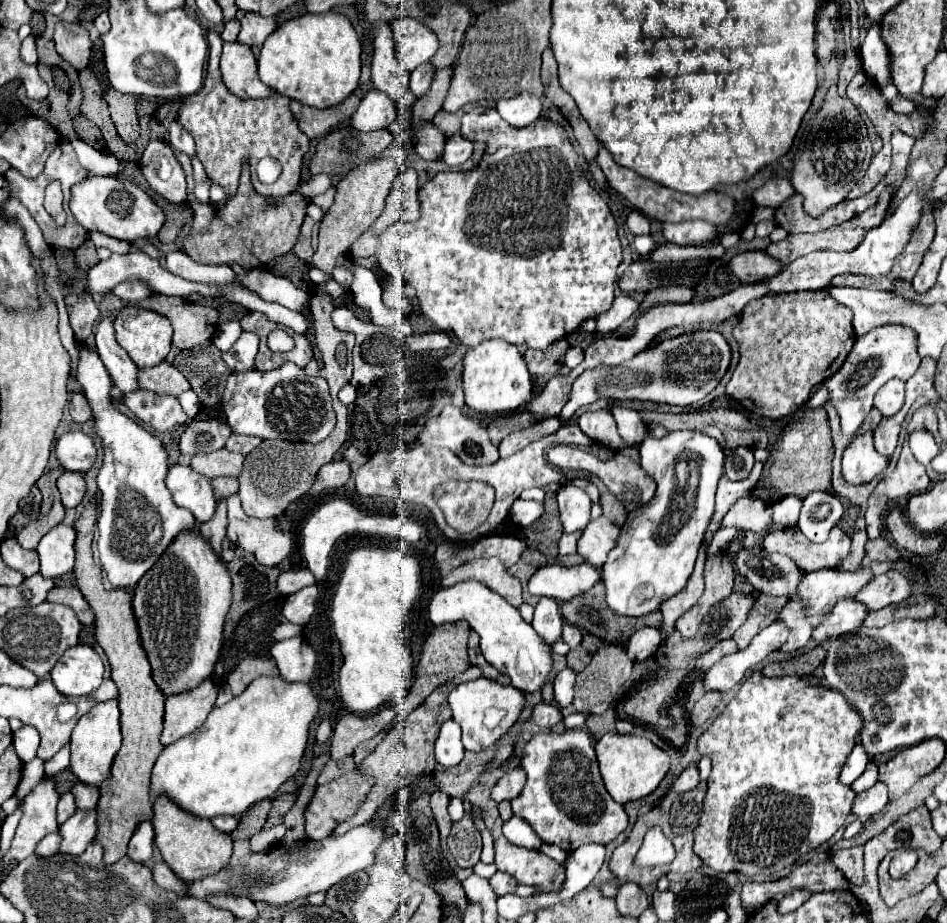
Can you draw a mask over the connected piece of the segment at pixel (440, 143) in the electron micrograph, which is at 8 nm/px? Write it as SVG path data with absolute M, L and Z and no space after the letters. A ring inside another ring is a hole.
M428 123L426 127L418 129L414 151L424 161L440 161L442 151L444 151L444 143L446 143L446 135L442 131L438 131L432 123Z

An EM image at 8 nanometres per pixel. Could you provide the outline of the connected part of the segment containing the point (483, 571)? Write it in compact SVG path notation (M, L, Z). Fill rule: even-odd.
M476 559L464 563L458 569L454 569L446 579L442 579L442 587L452 587L454 583L470 581L470 579L486 583L486 587L502 595L514 607L520 607L524 603L520 581L512 577L498 559Z

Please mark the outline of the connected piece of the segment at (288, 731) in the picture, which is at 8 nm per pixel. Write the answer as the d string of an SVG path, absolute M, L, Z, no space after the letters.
M260 677L252 681L242 695L234 697L222 707L212 709L196 733L164 747L152 771L152 803L156 805L158 799L166 797L196 819L214 819L218 815L238 817L246 813L254 803L274 797L276 789L298 771L308 741L308 725L316 713L318 699L314 697L310 685L284 683L280 677Z

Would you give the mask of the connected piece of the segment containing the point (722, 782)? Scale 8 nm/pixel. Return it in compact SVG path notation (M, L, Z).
M754 671L740 687L738 695L726 705L726 709L712 721L712 725L700 735L698 739L698 753L700 755L710 755L712 759L712 773L708 777L708 791L706 791L706 799L704 799L704 809L702 809L702 817L700 823L694 831L694 853L714 871L720 873L728 873L728 871L736 871L742 873L746 877L772 877L772 875L780 875L784 871L788 871L800 857L804 857L806 853L818 849L822 843L826 843L848 819L848 815L852 813L852 805L854 805L854 789L848 785L842 785L838 781L838 775L842 771L844 761L848 759L852 747L854 747L854 735L858 733L858 729L862 727L862 719L858 717L858 711L854 711L852 705L846 703L846 699L842 699L842 695L838 691L826 689L822 685L808 685L804 683L800 677L778 677L778 679L770 679L764 677L760 671Z

